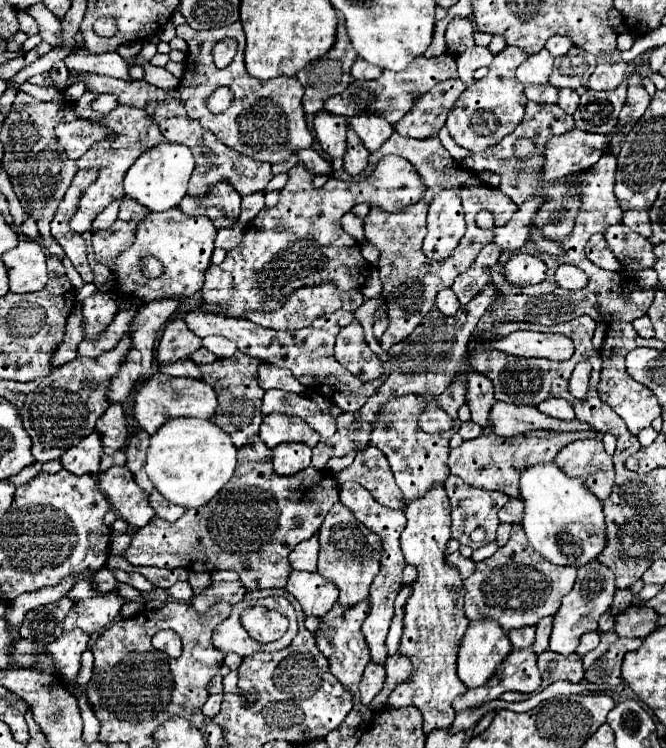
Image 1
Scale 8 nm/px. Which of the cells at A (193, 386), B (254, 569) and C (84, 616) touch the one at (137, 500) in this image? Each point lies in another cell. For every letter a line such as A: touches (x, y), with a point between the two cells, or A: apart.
A: apart
B: touches (145, 525)
C: apart

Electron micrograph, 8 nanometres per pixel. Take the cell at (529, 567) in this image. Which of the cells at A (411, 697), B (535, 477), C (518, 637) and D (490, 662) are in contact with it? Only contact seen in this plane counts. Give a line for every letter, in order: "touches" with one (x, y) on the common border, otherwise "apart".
A: touches (463, 601)
B: touches (558, 564)
C: touches (522, 627)
D: touches (490, 619)

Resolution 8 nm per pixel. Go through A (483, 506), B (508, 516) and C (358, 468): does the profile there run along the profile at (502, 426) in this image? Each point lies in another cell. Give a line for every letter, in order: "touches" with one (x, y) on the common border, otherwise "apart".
A: apart
B: apart
C: apart

